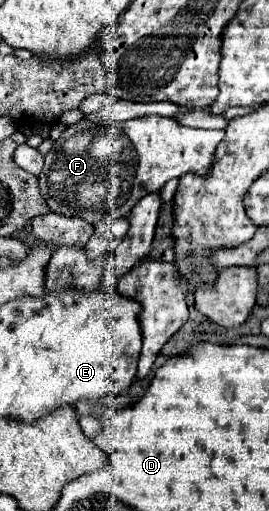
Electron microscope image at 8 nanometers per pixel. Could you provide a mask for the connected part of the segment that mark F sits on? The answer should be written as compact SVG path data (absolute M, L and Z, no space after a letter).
M143 115L129 121L89 121L83 119L65 129L61 139L57 139L51 151L45 155L43 171L37 175L41 195L47 199L47 205L53 213L75 215L97 223L99 219L127 217L133 205L151 191L159 191L169 179L181 177L189 171L205 175L209 165L215 159L217 145L225 137L223 129L195 129L181 125L173 117L163 115Z

